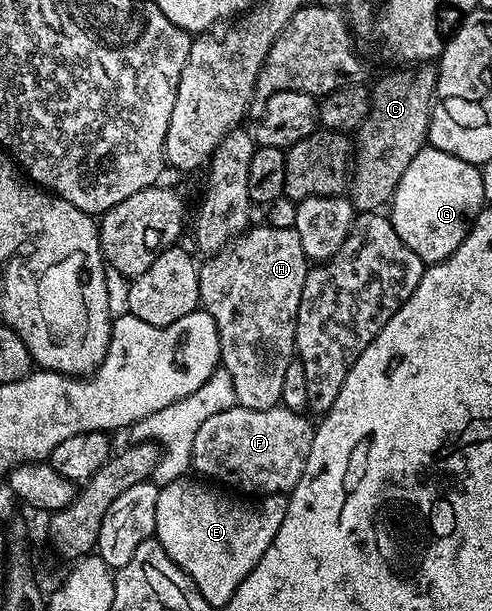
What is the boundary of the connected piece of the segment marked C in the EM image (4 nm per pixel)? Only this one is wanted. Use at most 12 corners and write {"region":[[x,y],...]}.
{"region":[[411,63],[371,89],[349,196],[390,206],[428,144],[439,70]]}

